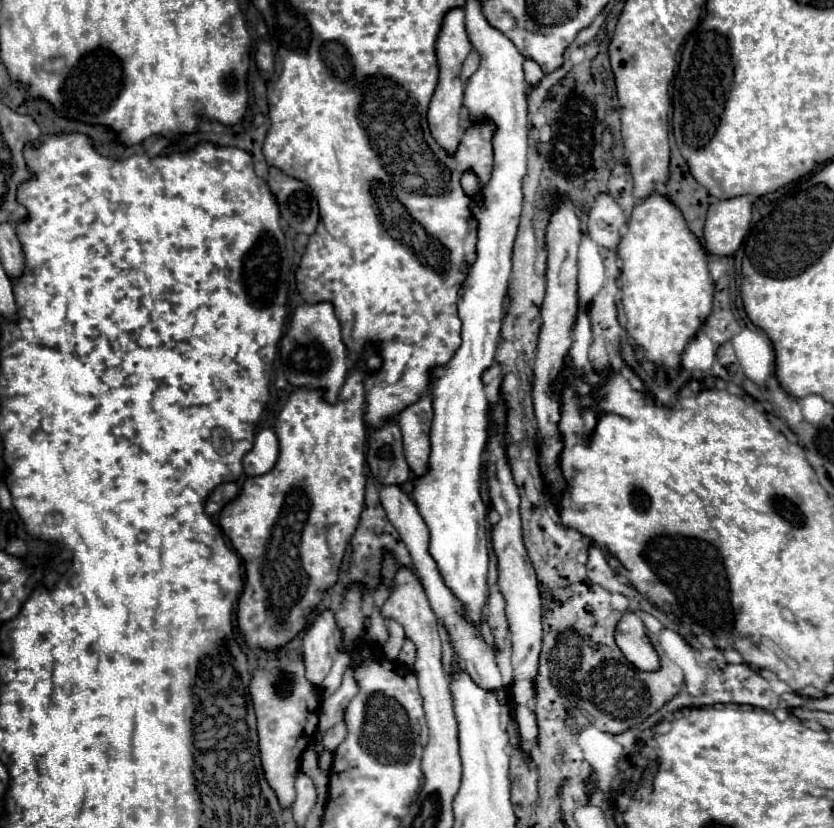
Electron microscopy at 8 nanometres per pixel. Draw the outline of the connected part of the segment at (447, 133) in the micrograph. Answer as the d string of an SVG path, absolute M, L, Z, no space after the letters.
M451 9L445 19L443 19L443 27L437 39L437 59L439 59L439 85L431 97L429 103L429 111L427 111L427 123L429 123L429 131L435 137L435 141L447 151L447 155L453 155L461 143L463 137L463 89L465 85L459 79L459 71L461 65L465 61L465 57L471 53L471 43L465 31L465 13L463 9Z

